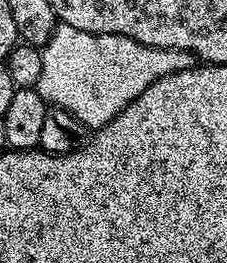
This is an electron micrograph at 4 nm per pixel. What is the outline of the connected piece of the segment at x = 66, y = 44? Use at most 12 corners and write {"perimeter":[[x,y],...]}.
{"perimeter":[[56,25],[34,89],[104,126],[189,51]]}

